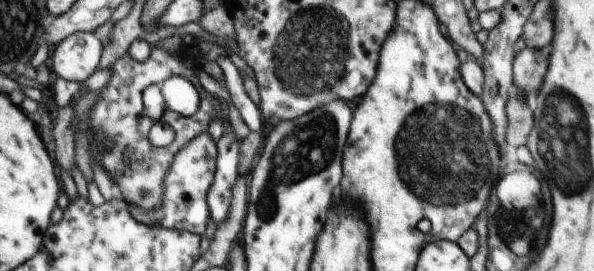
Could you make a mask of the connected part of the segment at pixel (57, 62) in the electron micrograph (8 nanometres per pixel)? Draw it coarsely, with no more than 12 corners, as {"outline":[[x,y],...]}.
{"outline":[[87,31],[65,37],[53,52],[53,72],[87,80],[101,42]]}

